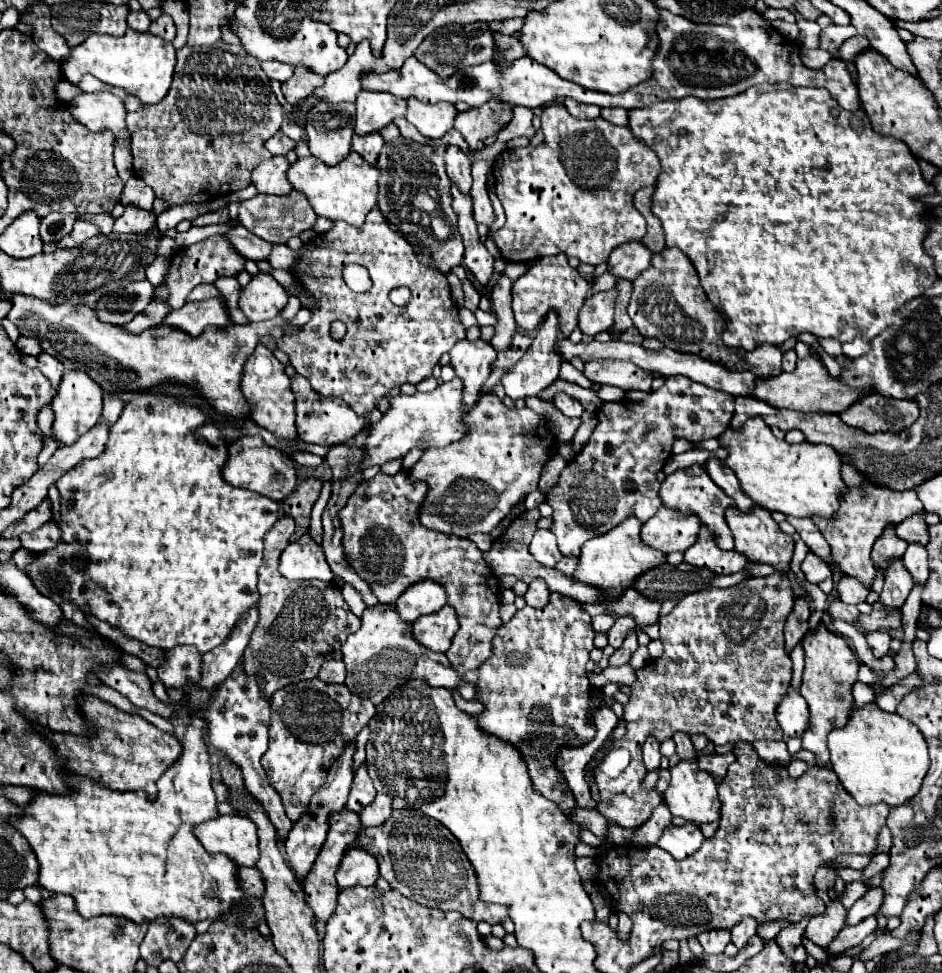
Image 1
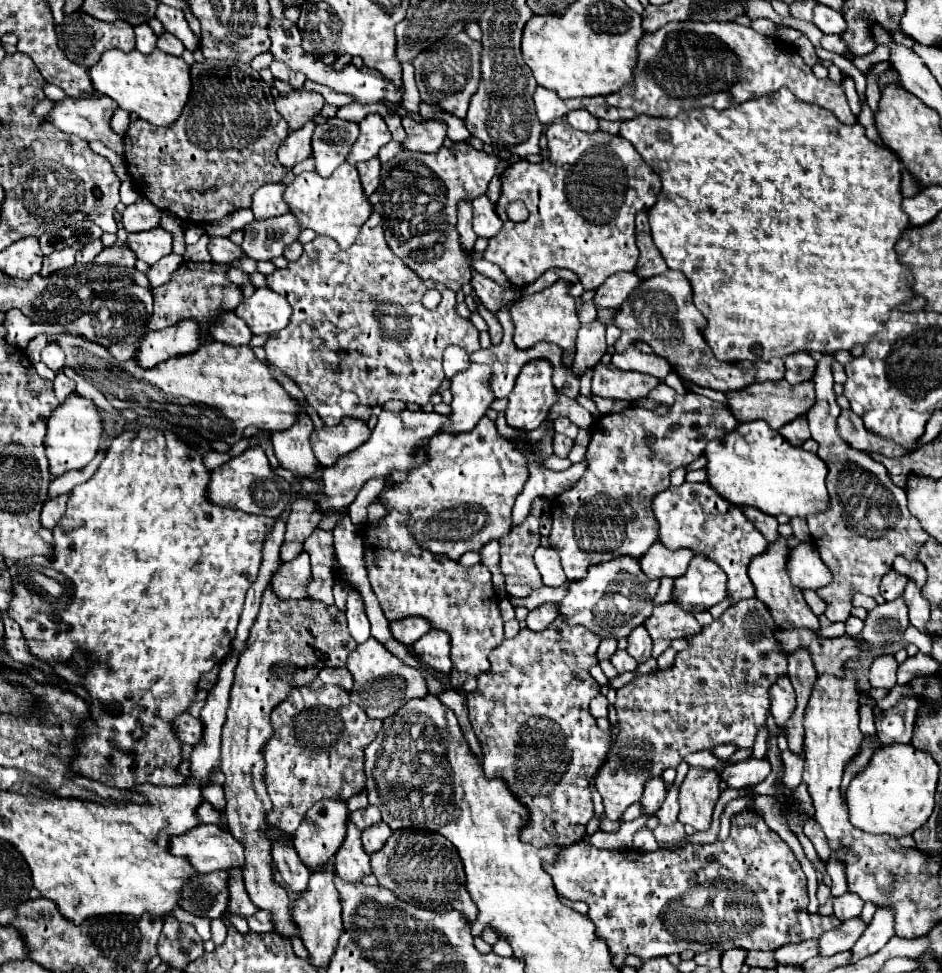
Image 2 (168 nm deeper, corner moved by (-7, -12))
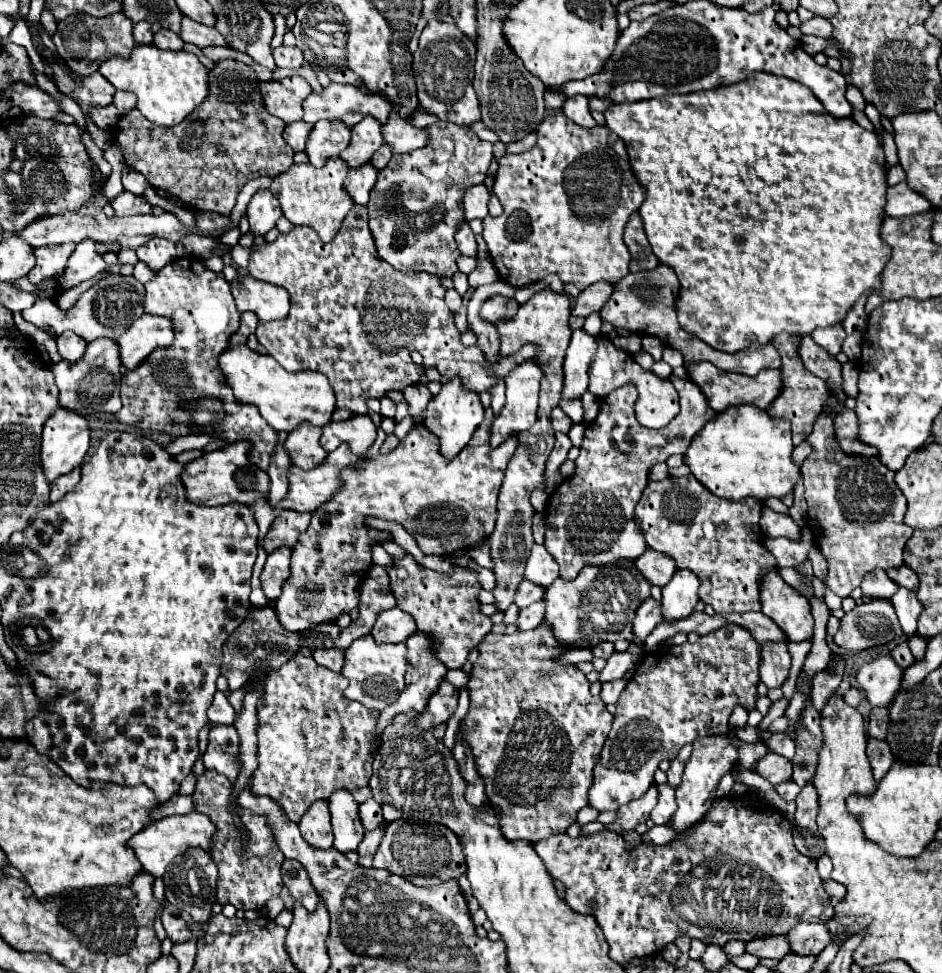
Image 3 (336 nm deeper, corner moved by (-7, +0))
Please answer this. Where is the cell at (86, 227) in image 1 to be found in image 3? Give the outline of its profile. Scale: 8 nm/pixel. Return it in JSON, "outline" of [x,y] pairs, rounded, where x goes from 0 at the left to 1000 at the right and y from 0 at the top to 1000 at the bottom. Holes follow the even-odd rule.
{"outline":[[[68,250],[68,252],[47,252],[36,256],[38,262],[38,274],[30,281],[32,291],[42,291],[53,285],[62,285],[70,276],[70,268],[74,260],[79,258],[79,250]]]}

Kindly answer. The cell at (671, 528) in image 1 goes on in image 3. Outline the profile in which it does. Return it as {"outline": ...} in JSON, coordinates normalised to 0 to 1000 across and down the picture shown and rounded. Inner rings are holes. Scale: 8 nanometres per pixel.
{"outline":[[[686,564],[673,577],[673,581],[677,583],[677,587],[686,595],[690,595],[692,601],[701,601],[701,603],[705,603],[713,595],[713,591],[718,587],[718,579],[715,579],[715,575],[711,570],[701,568],[701,566],[692,566],[692,564]]]}

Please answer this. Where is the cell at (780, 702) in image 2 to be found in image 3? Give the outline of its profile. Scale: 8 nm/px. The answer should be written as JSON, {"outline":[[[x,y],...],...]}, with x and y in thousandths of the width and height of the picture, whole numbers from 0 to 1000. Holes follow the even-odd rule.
{"outline":[[[811,663],[807,698],[815,708],[828,708],[839,692],[839,671],[834,663]]]}

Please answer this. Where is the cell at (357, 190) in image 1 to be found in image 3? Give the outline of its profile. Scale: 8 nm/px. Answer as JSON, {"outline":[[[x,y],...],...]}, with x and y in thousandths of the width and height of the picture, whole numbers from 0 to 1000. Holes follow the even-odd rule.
{"outline":[[[352,161],[344,168],[344,172],[335,174],[329,168],[310,170],[304,178],[295,180],[287,192],[287,196],[295,202],[301,223],[312,231],[329,231],[342,246],[342,250],[350,250],[363,233],[365,223],[376,213],[372,200],[367,200],[365,184],[369,178],[369,168],[363,161]]]}

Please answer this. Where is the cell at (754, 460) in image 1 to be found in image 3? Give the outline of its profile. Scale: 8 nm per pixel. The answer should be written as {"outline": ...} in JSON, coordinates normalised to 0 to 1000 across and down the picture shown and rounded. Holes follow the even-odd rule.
{"outline":[[[783,416],[773,418],[771,424],[762,424],[762,431],[749,435],[749,439],[737,447],[726,476],[735,488],[762,511],[777,515],[803,511],[813,515],[815,511],[830,513],[841,507],[843,498],[851,492],[849,478],[841,474],[841,464],[841,443],[834,431],[822,431],[800,416]]]}

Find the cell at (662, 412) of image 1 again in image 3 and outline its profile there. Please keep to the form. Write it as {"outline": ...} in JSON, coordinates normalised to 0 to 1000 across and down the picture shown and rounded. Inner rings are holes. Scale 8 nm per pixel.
{"outline":[[[715,385],[711,390],[722,406],[724,420],[705,441],[686,441],[677,435],[673,427],[677,402],[673,396],[658,398],[639,410],[631,441],[626,435],[628,445],[620,447],[611,486],[582,515],[577,562],[592,577],[597,595],[609,595],[620,581],[648,581],[656,575],[675,575],[686,566],[684,548],[673,533],[673,521],[688,498],[690,482],[718,466],[728,466],[732,451],[760,429],[739,394]]]}

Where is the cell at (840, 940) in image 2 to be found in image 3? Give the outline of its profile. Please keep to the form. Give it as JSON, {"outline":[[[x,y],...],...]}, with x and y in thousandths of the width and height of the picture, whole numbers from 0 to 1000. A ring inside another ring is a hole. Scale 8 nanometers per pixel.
{"outline":[[[847,949],[843,957],[837,957],[839,973],[847,982],[868,982],[881,969],[883,959],[879,949]]]}

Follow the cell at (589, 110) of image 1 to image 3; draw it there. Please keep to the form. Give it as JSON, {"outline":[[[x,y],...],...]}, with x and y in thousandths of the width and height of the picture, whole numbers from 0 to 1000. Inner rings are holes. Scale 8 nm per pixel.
{"outline":[[[614,98],[609,102],[601,102],[601,106],[597,108],[597,114],[601,120],[605,120],[609,126],[614,126],[616,131],[631,131],[633,124],[631,120],[626,118],[626,112],[624,112],[624,102]]]}

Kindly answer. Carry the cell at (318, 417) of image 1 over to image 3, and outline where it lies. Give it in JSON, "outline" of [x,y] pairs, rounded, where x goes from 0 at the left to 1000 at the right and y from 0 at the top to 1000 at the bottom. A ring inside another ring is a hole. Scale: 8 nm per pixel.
{"outline":[[[376,427],[359,435],[348,435],[342,441],[340,457],[346,464],[352,464],[361,455],[372,455],[374,464],[380,464],[380,468],[389,468],[397,451],[399,451],[399,437],[395,435],[395,431],[391,427]]]}

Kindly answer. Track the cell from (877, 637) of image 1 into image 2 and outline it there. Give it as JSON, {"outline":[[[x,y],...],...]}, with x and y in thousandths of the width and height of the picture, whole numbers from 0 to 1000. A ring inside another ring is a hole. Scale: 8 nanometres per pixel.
{"outline":[[[947,673],[930,675],[924,686],[924,704],[947,708],[951,704],[951,688],[953,688],[953,681]]]}

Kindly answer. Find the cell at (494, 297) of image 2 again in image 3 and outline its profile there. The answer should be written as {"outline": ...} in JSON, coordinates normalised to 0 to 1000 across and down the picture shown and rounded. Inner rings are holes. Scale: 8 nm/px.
{"outline":[[[522,303],[520,307],[514,309],[510,324],[512,328],[520,328],[522,332],[537,328],[537,326],[546,326],[550,320],[550,309],[535,305],[535,303]]]}

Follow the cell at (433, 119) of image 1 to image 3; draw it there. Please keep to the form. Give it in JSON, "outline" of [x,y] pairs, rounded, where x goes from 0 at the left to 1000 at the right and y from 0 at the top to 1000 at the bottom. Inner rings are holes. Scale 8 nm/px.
{"outline":[[[420,114],[414,116],[414,124],[406,131],[408,145],[414,147],[418,157],[431,157],[446,153],[454,147],[452,133],[446,133],[437,126],[437,122],[427,122]]]}

